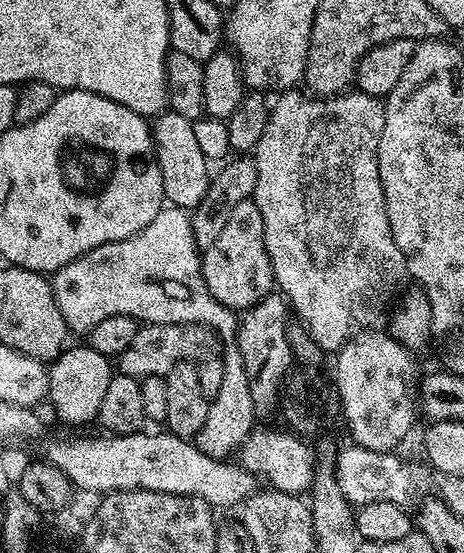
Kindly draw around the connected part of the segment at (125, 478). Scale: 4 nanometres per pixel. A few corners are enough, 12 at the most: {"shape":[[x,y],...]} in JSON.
{"shape":[[167,430],[49,446],[73,489],[243,505],[257,477]]}

